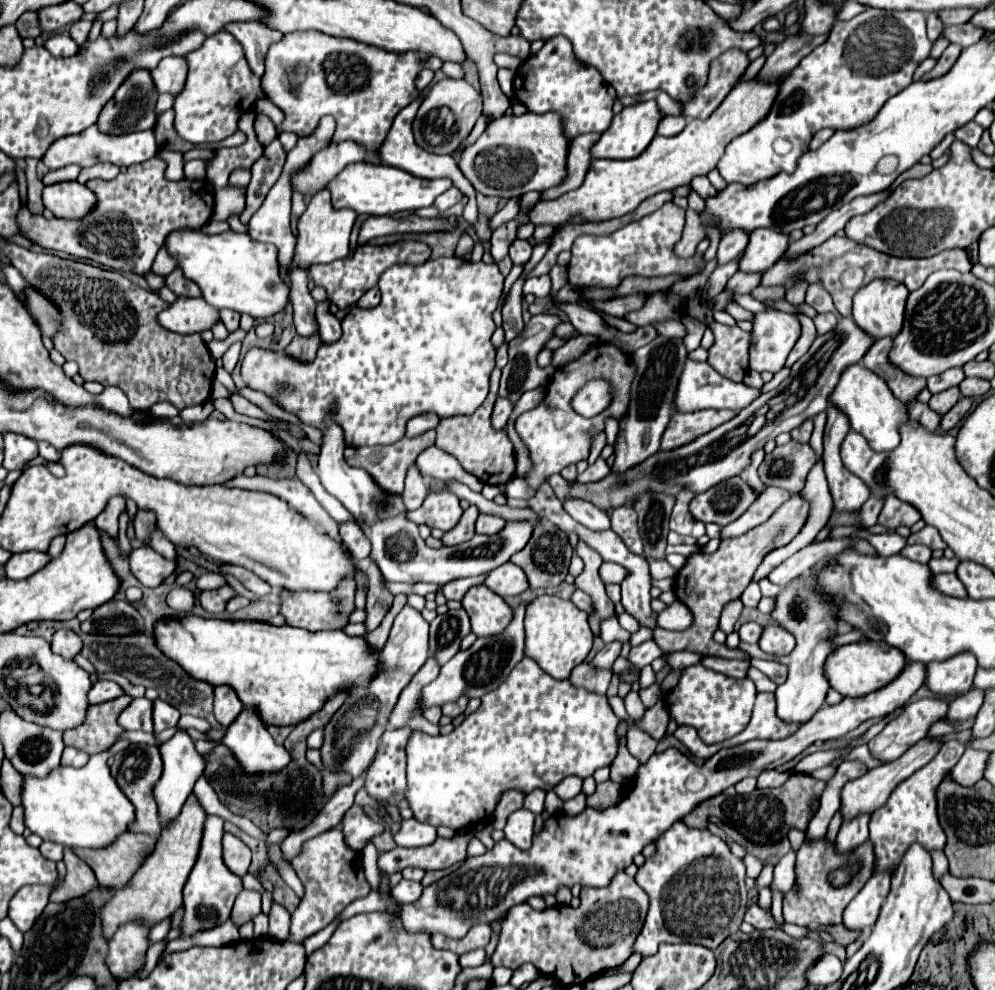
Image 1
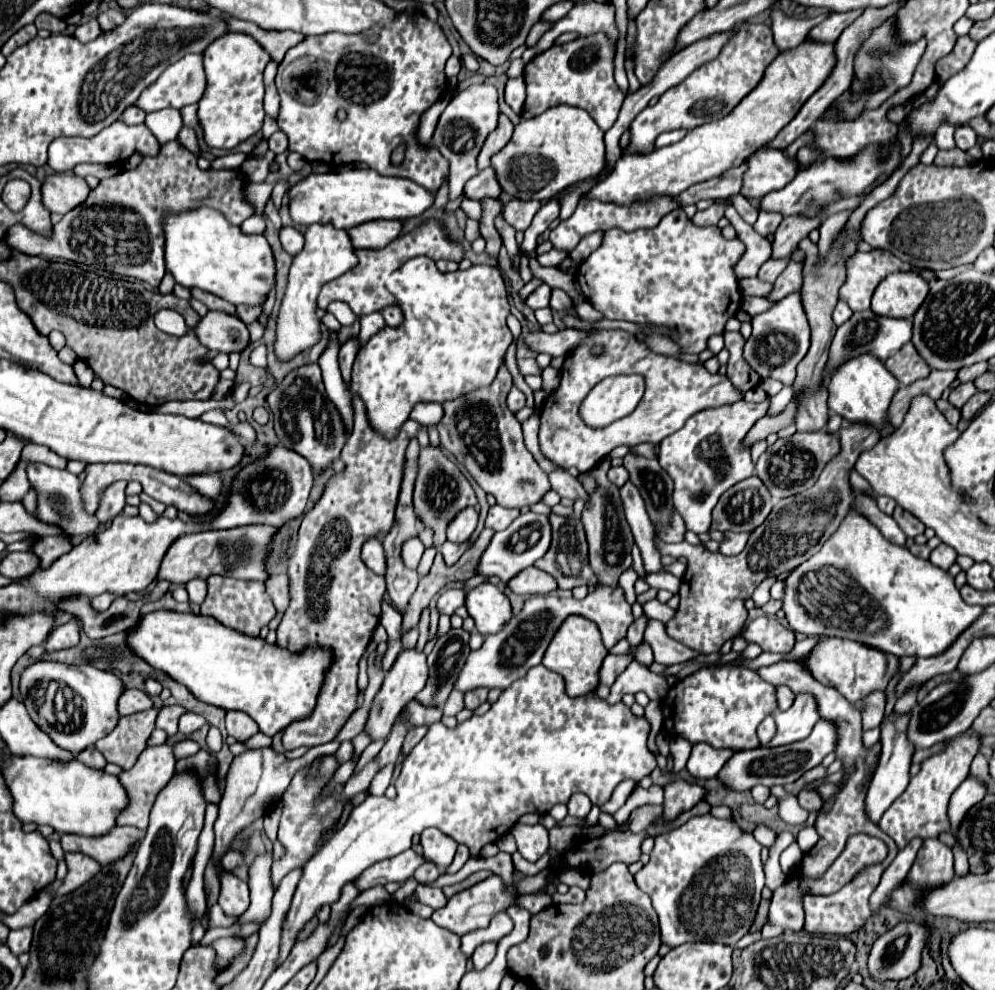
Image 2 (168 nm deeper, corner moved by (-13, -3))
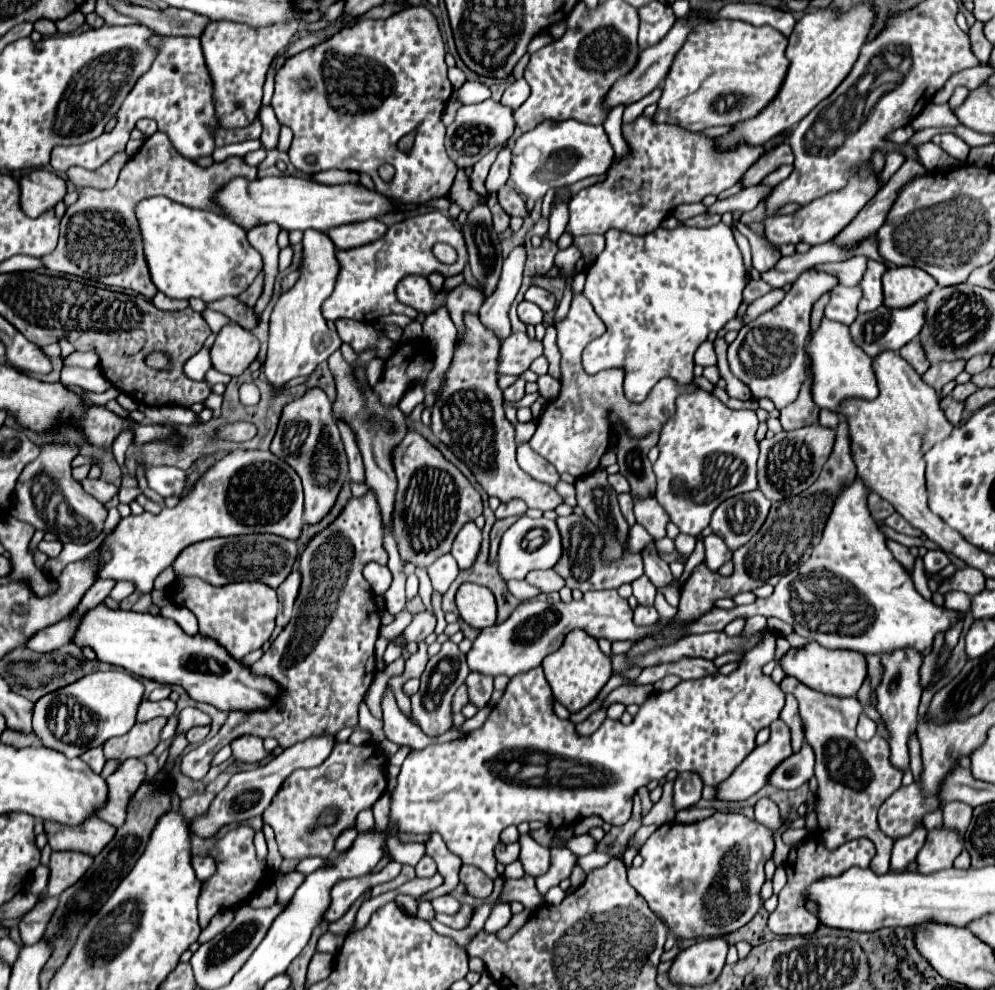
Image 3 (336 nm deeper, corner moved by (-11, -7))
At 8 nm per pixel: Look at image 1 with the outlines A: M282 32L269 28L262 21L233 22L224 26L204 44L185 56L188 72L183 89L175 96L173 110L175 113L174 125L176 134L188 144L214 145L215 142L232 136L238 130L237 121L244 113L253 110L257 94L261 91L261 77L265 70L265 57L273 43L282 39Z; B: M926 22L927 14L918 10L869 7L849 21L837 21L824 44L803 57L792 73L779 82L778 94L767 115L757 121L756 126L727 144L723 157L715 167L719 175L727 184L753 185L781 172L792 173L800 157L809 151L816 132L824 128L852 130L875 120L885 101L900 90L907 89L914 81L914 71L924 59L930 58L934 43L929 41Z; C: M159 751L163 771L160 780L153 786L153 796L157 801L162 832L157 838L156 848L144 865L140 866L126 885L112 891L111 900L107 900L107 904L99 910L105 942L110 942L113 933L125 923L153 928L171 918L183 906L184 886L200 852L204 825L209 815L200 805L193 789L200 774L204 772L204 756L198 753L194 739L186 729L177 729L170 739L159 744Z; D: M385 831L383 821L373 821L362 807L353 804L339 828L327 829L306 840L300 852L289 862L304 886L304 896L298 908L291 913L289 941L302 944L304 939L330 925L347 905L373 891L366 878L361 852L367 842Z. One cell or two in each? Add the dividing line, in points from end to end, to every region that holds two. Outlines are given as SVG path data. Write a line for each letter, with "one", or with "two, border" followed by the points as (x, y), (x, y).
A: two, border (220, 30), (229, 32), (239, 42), (248, 67), (260, 78)
B: one
C: two, border (192, 793), (186, 798), (179, 813), (163, 826)
D: two, border (340, 827), (345, 842), (360, 852)

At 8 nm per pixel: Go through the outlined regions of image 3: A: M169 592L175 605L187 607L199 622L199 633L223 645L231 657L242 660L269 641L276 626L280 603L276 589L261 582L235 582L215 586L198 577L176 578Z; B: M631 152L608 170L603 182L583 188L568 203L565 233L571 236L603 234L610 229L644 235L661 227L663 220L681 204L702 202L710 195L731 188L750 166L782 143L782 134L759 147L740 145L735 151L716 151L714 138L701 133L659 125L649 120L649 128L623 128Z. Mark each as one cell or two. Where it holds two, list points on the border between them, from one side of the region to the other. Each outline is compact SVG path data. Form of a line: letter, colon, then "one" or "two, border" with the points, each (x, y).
A: one
B: one

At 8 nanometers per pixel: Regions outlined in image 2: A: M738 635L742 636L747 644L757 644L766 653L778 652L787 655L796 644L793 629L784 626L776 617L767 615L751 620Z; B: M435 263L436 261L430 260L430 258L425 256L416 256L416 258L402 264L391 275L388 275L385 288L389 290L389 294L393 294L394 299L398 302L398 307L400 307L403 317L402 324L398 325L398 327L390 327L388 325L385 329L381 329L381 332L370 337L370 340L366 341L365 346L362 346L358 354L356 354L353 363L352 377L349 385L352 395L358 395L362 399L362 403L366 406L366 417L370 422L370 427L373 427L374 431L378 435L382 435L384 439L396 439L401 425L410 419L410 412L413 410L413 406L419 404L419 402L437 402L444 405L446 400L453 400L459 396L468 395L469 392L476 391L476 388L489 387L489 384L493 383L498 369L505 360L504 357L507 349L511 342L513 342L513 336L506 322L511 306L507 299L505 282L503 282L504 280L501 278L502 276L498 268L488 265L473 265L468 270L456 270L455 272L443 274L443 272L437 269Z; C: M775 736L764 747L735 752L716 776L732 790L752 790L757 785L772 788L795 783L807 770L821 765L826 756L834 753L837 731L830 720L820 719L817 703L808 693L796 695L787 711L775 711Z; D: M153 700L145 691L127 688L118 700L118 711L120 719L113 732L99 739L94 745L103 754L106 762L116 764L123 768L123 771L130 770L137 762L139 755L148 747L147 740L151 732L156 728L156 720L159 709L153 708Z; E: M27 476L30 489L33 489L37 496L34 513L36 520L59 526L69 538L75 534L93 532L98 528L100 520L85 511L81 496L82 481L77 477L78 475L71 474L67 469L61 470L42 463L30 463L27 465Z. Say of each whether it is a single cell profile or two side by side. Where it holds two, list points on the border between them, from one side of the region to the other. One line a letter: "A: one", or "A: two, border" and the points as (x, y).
A: one
B: one
C: two, border (819, 718), (803, 739), (775, 747), (764, 747)
D: two, border (151, 706), (149, 709), (136, 711), (120, 717)
E: one

